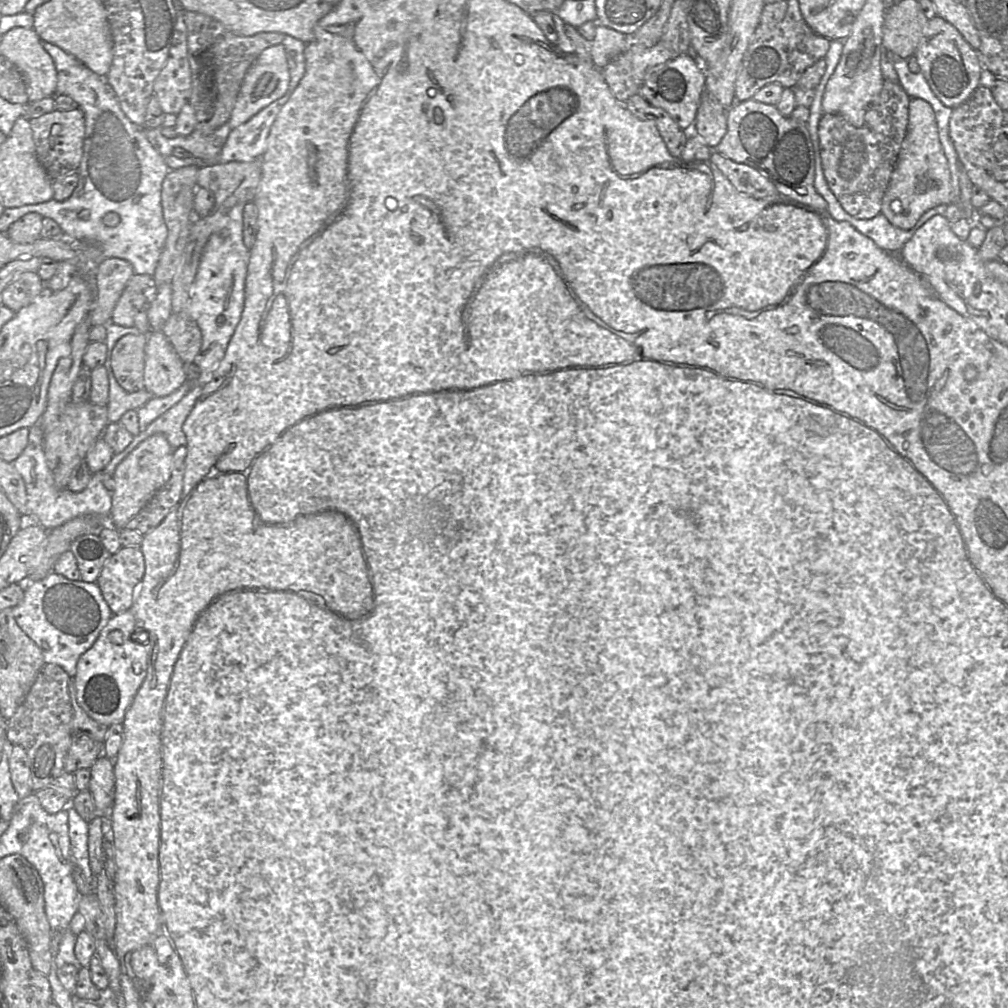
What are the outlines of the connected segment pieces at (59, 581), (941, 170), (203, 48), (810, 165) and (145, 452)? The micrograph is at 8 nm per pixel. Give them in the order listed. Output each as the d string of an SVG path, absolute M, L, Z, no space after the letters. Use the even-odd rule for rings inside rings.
M54 571L41 580L25 581L24 597L12 609L16 623L41 649L45 662L59 665L71 678L76 675L80 656L92 647L113 615L96 582L70 580Z
M911 98L907 133L882 199L881 213L893 226L908 230L929 209L951 203L957 203L957 200L951 183L949 163L939 139L934 110L927 101Z
M183 11L183 15L192 74L189 104L196 116L195 131L208 135L228 122L246 72L264 49L280 44L284 34L261 32L239 36L210 16L192 11Z
M753 98L736 102L727 113L727 131L715 148L726 158L747 164L768 178L777 192L801 204L828 211L828 204L814 186L815 156L807 123L783 116L776 105Z
M156 433L143 440L117 465L112 475L115 487L111 494L110 525L116 529L123 529L166 484L173 470L174 450L163 434Z

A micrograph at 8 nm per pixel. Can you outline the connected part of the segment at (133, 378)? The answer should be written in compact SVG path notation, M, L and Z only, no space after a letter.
M128 334L121 337L111 353L111 367L118 384L133 393L145 388L145 345L148 334Z

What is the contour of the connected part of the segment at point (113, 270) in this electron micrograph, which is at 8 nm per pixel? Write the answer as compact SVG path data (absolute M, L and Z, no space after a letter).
M105 258L95 266L95 300L89 314L91 326L111 322L112 311L132 275L132 264L121 258Z

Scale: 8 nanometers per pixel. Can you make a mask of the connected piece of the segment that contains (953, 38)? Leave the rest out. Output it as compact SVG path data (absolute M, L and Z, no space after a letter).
M940 16L928 19L913 57L916 58L933 93L945 106L959 106L980 86L983 65L978 51L970 46L952 24Z

